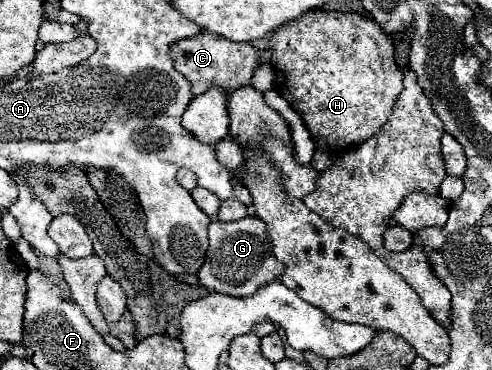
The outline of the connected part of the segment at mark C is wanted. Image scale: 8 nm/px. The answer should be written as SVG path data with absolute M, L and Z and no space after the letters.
M198 33L190 39L176 41L170 49L170 59L192 85L192 95L202 95L208 87L220 87L226 93L238 87L252 85L252 75L260 67L260 53L250 43L234 43L212 33Z

